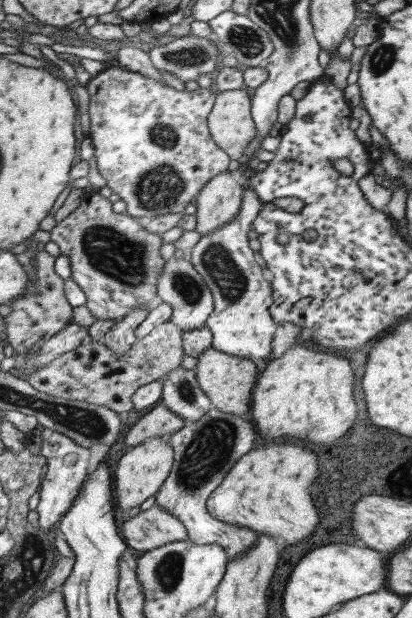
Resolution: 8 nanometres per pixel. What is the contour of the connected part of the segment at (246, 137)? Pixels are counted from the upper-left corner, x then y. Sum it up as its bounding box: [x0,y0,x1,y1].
[206,88,256,161]

